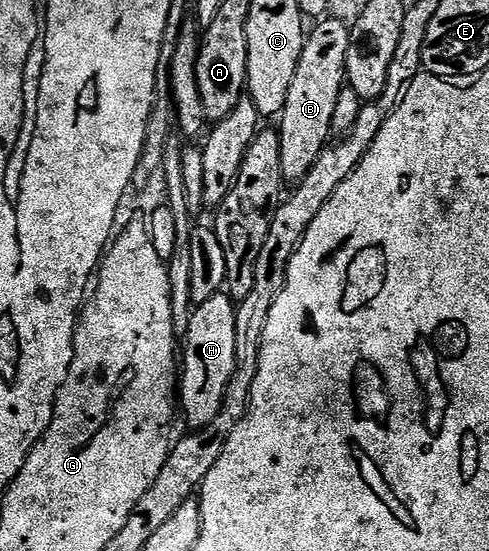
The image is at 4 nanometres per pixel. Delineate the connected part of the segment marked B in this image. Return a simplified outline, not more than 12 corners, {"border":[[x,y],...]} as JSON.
{"border":[[310,28],[277,119],[291,185],[333,132],[351,28]]}

